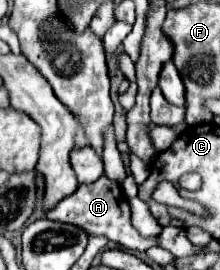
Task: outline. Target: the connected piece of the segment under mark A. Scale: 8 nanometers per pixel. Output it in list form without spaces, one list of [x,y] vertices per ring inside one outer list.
[[[106,176],[98,178],[92,184],[80,186],[74,194],[60,200],[46,214],[46,218],[66,222],[66,224],[76,224],[76,226],[84,228],[92,236],[106,236],[108,240],[118,242],[118,244],[122,244],[124,248],[130,248],[130,250],[146,252],[148,248],[158,246],[158,238],[144,238],[144,236],[140,236],[140,232],[136,232],[136,228],[130,222],[130,208],[128,208],[126,196],[122,194],[122,190],[114,182],[108,182]]]

